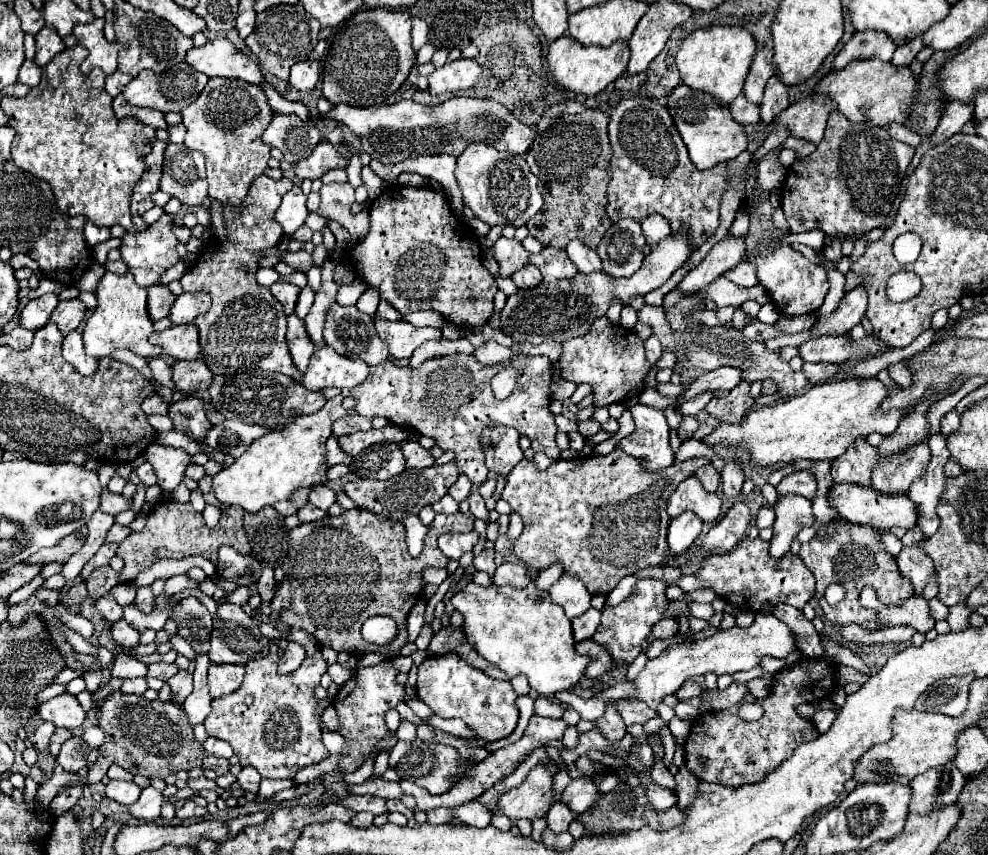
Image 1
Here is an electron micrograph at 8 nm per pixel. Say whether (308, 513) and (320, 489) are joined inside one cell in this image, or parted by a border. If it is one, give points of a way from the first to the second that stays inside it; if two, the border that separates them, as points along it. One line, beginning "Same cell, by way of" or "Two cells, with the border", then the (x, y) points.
Two cells, with the border (309, 503), (313, 506), (316, 506), (317, 508), (320, 508), (321, 510), (327, 511)

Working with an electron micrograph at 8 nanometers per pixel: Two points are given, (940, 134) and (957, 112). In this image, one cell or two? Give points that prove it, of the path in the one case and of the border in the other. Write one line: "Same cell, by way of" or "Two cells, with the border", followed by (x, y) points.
Same cell, by way of (950, 123)

